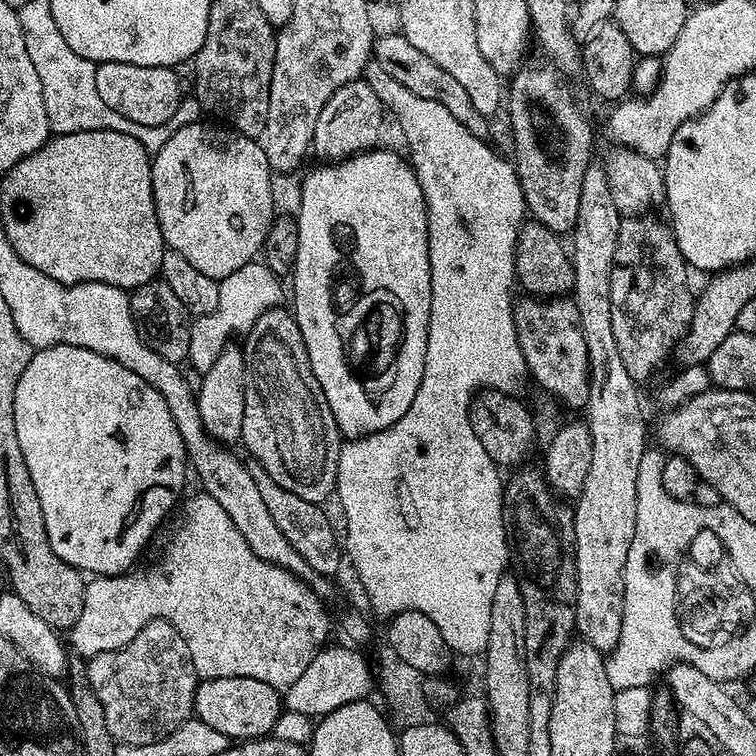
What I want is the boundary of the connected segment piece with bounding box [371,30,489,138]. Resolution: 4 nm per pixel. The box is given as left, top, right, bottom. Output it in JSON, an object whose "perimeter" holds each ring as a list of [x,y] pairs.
{"perimeter":[[[393,30],[385,36],[377,35],[372,47],[371,59],[376,61],[381,69],[390,74],[395,81],[406,86],[407,90],[412,90],[420,98],[440,102],[442,106],[446,106],[447,110],[454,114],[454,118],[458,118],[458,122],[462,122],[462,126],[470,130],[470,134],[481,138],[487,137],[489,121],[482,114],[478,114],[474,102],[470,102],[470,94],[466,94],[463,86],[446,70],[442,70],[442,66],[437,66],[431,58],[426,58],[426,54],[422,54],[422,50],[416,49],[404,37],[403,32]]]}

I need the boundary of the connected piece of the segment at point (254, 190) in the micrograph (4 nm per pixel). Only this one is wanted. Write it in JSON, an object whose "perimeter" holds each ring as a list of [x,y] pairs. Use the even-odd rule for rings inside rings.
{"perimeter":[[[216,122],[204,123],[182,126],[170,138],[170,142],[162,146],[162,150],[154,153],[152,193],[165,245],[171,251],[182,254],[182,258],[206,274],[206,278],[222,281],[234,274],[234,270],[242,270],[242,266],[253,263],[261,255],[266,234],[278,212],[272,201],[274,173],[267,164],[259,139],[243,136],[231,127]]]}

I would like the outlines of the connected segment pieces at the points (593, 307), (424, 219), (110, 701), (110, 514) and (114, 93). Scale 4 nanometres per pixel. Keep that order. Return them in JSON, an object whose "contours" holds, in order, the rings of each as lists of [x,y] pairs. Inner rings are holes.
{"contours":[[[[589,166],[582,178],[582,198],[578,198],[578,218],[570,239],[572,269],[576,281],[570,296],[575,301],[578,318],[585,335],[589,352],[589,396],[586,405],[586,423],[592,435],[594,454],[590,458],[590,474],[586,474],[584,489],[574,504],[574,538],[576,539],[576,626],[579,639],[585,640],[599,652],[611,652],[622,634],[622,610],[624,609],[624,567],[626,554],[634,538],[636,525],[636,499],[638,498],[638,462],[646,447],[644,441],[644,412],[640,409],[640,396],[636,393],[637,381],[626,370],[622,354],[618,354],[618,342],[614,342],[614,322],[610,322],[610,270],[614,258],[614,246],[622,213],[614,206],[608,189],[608,178],[603,167]]],[[[382,147],[359,152],[339,162],[321,163],[319,165],[321,168],[314,169],[301,182],[300,213],[295,213],[294,216],[298,226],[298,258],[296,267],[290,273],[290,281],[292,280],[290,304],[292,300],[291,307],[302,330],[302,342],[306,342],[306,354],[310,358],[314,378],[318,378],[318,386],[322,386],[322,394],[326,394],[326,402],[330,402],[330,414],[334,414],[334,422],[339,426],[340,435],[344,438],[368,436],[371,432],[381,432],[394,422],[398,422],[398,418],[402,418],[402,414],[410,410],[410,402],[414,402],[414,394],[418,394],[418,386],[422,382],[422,370],[426,366],[426,342],[432,301],[428,257],[428,211],[422,186],[411,163],[403,155],[400,157],[398,153],[387,152]]],[[[152,620],[146,626],[142,626],[142,630],[138,630],[138,634],[134,634],[134,638],[130,642],[126,642],[126,646],[122,646],[118,650],[106,650],[102,654],[91,657],[86,664],[86,675],[94,694],[98,694],[98,702],[102,702],[102,710],[106,713],[106,726],[117,744],[129,744],[130,746],[153,744],[159,740],[165,740],[171,732],[178,730],[178,726],[182,726],[182,722],[193,719],[198,677],[194,670],[194,662],[190,658],[190,646],[186,642],[186,638],[182,638],[182,634],[178,634],[176,627],[168,620]]],[[[65,344],[50,346],[33,351],[26,370],[22,370],[22,378],[18,378],[14,390],[14,430],[18,434],[18,446],[22,446],[22,458],[26,462],[26,470],[30,470],[30,482],[34,482],[34,490],[38,494],[38,506],[42,506],[42,518],[46,522],[46,538],[50,538],[54,554],[58,554],[62,562],[93,577],[127,573],[133,567],[131,564],[139,558],[140,551],[147,546],[148,539],[155,534],[156,527],[163,522],[164,515],[175,506],[176,499],[184,488],[184,475],[189,475],[190,472],[182,434],[178,434],[178,426],[174,426],[174,418],[166,407],[162,394],[158,394],[158,390],[154,390],[150,382],[138,378],[134,370],[126,370],[126,366],[94,350]]],[[[106,62],[96,64],[94,82],[98,85],[98,95],[110,110],[118,110],[122,118],[138,122],[142,126],[162,126],[174,118],[182,99],[180,80],[176,77],[176,68],[162,66],[134,66],[126,62]]]]}

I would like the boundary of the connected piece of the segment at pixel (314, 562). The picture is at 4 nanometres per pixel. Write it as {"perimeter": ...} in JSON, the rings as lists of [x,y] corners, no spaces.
{"perimeter":[[[258,462],[249,463],[248,469],[254,478],[254,486],[258,486],[258,491],[262,494],[266,511],[269,512],[270,518],[274,518],[274,526],[278,526],[278,530],[286,534],[286,542],[290,542],[290,546],[294,546],[294,550],[298,550],[298,554],[302,554],[302,558],[310,562],[315,572],[329,578],[335,577],[335,572],[340,568],[342,552],[341,549],[340,552],[336,549],[336,532],[332,529],[327,514],[323,512],[325,509],[278,486],[278,482],[274,482],[274,478],[270,478],[270,474],[266,474],[266,470]]]}

